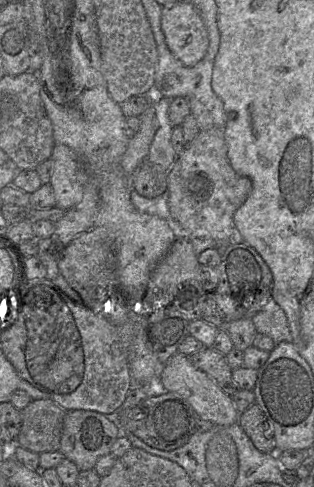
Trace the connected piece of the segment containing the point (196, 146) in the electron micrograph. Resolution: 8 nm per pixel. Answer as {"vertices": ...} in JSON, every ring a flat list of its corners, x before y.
{"vertices":[[224,129,200,130,186,150,167,172,168,206,173,218,192,235,213,239,218,248,228,246,237,237,233,216,249,196,252,183,232,168]]}

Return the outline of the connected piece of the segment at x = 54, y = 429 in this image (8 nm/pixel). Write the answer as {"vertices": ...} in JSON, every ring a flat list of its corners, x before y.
{"vertices":[[51,399,31,400,20,411,21,427,16,445,37,454,59,451,65,413]]}

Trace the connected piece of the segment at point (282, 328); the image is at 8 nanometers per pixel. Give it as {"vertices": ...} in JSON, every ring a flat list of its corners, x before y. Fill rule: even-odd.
{"vertices":[[272,299,251,318,258,333,269,336,275,345,292,342,287,317,281,307]]}

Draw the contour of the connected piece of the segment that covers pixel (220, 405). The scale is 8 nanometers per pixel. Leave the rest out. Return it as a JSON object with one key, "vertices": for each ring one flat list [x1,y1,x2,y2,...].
{"vertices":[[176,353,164,363,160,374,160,386,168,392,178,394,198,416,215,425,233,425,238,422,240,413,235,408,232,397,225,394,210,376,197,369,189,356]]}

